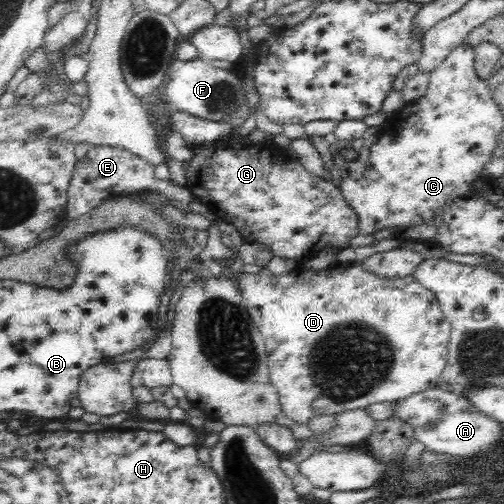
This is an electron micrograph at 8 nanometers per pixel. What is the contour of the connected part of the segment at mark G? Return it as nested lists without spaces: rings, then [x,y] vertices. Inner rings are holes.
[[[220,138],[200,146],[190,146],[190,149],[190,160],[181,165],[186,178],[184,187],[194,199],[208,206],[217,220],[232,224],[243,242],[262,244],[272,251],[272,256],[303,263],[328,247],[338,250],[352,247],[351,240],[360,235],[357,212],[348,204],[340,189],[333,182],[310,174],[302,163],[274,143],[251,143],[234,150],[227,138]]]

